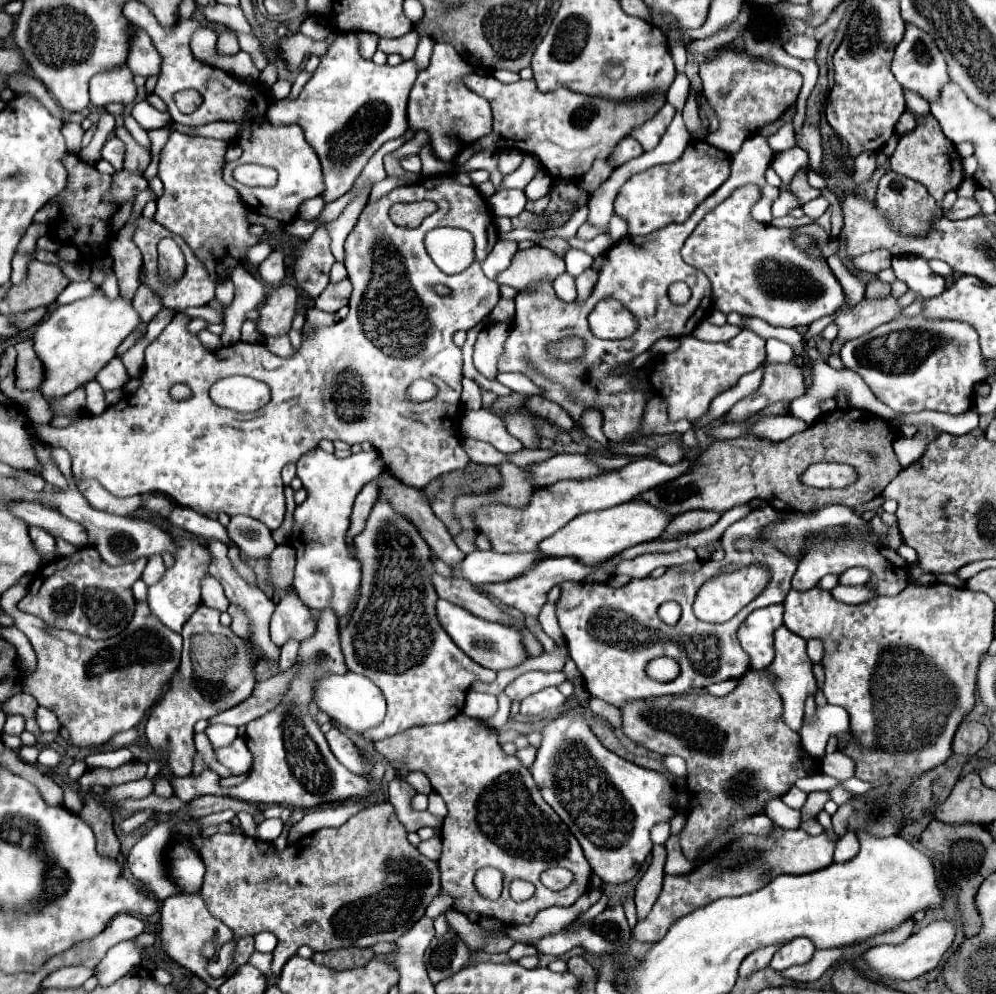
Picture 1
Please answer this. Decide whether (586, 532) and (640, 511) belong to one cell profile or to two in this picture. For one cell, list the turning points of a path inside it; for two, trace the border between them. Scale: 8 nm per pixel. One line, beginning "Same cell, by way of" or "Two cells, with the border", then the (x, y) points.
Same cell, by way of (624, 533)

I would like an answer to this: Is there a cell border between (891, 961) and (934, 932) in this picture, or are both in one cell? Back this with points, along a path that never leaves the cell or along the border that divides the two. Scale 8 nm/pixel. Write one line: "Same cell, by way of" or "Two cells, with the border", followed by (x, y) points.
Same cell, by way of (912, 953)

